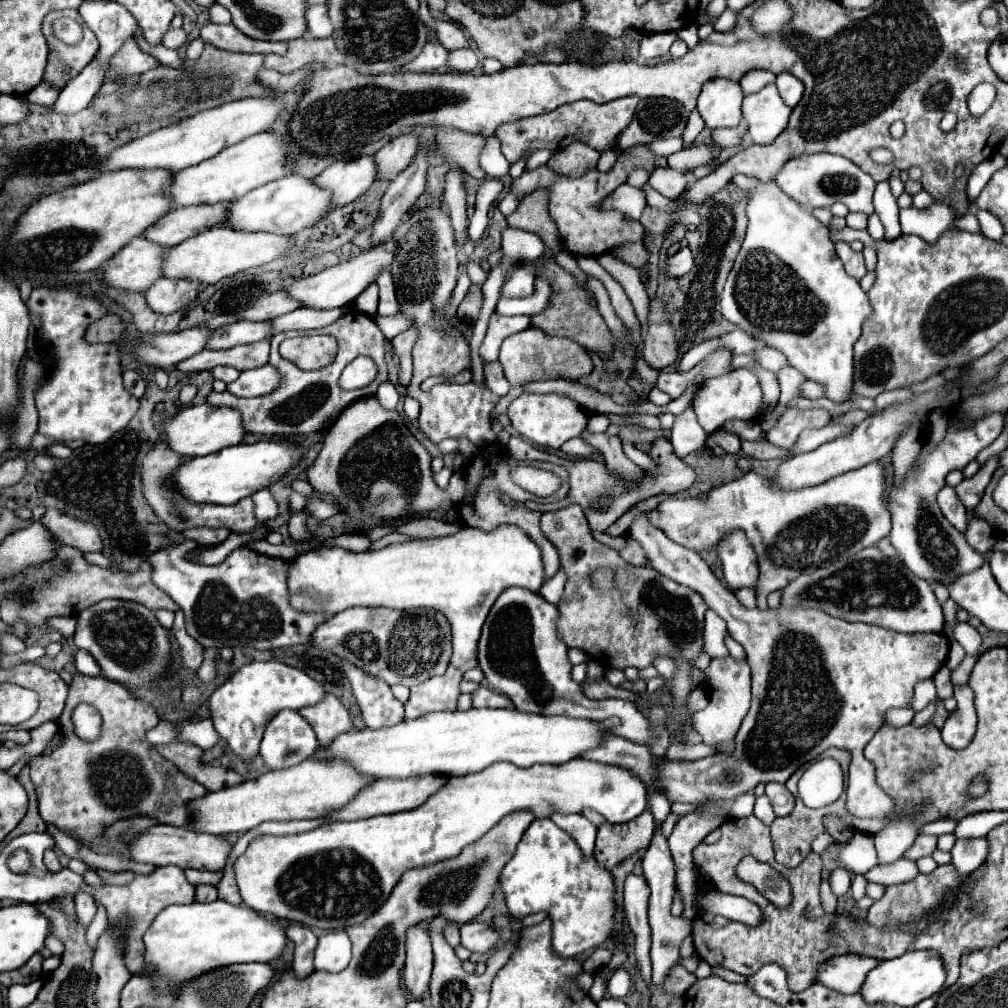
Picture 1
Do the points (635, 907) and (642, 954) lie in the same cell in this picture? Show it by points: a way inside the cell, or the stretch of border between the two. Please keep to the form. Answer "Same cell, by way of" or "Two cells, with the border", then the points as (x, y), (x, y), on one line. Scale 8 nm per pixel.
Same cell, by way of (642, 916)

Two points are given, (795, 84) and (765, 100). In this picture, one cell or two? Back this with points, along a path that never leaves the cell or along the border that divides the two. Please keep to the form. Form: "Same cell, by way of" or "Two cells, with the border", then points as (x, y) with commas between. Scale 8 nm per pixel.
Two cells, with the border (775, 83), (776, 87), (778, 88), (779, 94), (783, 99), (783, 102), (785, 102), (785, 104), (792, 109)

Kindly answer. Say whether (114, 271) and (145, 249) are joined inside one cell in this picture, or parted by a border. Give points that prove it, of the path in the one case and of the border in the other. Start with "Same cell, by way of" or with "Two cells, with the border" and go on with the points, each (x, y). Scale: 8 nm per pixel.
Same cell, by way of (130, 265)

